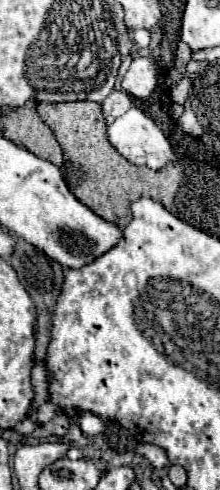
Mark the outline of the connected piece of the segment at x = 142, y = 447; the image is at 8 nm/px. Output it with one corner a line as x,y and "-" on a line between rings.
139,444
135,452
141,454
141,456
145,456
145,458
153,464
153,468
165,468
165,466
171,466
171,462
169,462
165,450
161,450
159,446
153,446
153,444

